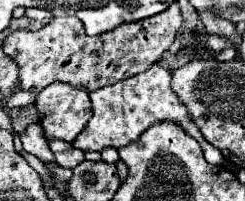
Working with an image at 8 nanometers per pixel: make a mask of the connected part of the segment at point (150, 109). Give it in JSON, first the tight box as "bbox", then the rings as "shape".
{"bbox":[73,63,223,165],"shape":[[[153,63],[149,67],[149,71],[133,75],[125,81],[115,83],[115,85],[91,91],[91,103],[93,103],[93,117],[87,123],[85,131],[81,131],[81,135],[77,135],[77,139],[73,141],[75,147],[79,147],[81,151],[87,151],[85,159],[89,159],[89,161],[99,161],[101,155],[97,151],[101,151],[105,147],[115,147],[115,149],[125,147],[125,145],[137,141],[139,135],[145,133],[151,125],[161,123],[161,121],[171,121],[171,123],[181,125],[183,131],[201,145],[201,149],[205,153],[205,159],[211,165],[221,165],[223,163],[221,151],[217,151],[213,145],[209,145],[203,139],[201,131],[189,119],[185,107],[179,103],[177,95],[171,91],[171,69],[163,67],[161,63]]]}

